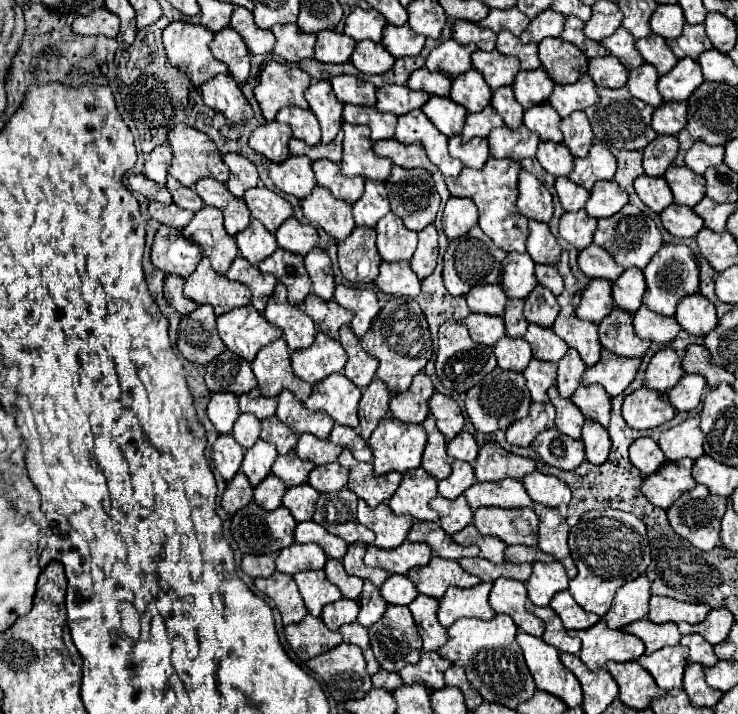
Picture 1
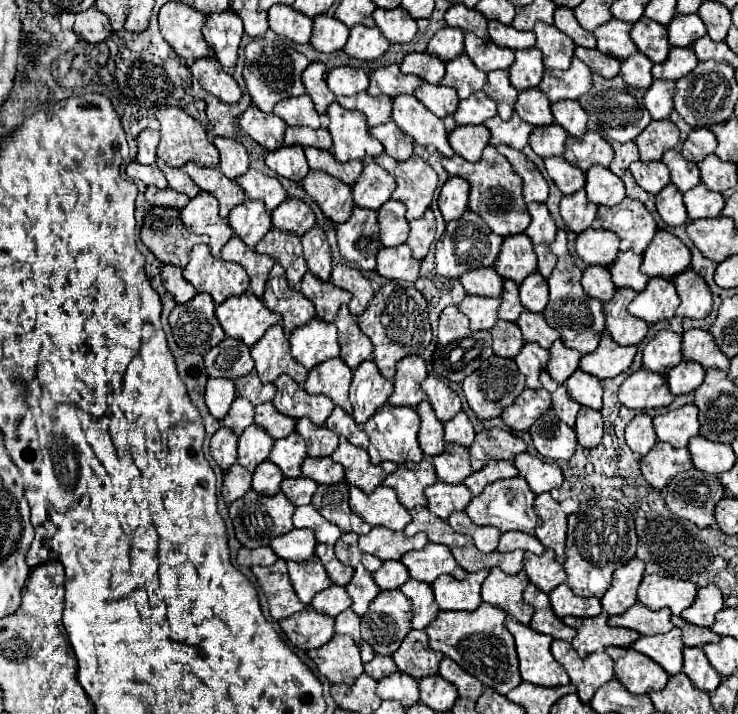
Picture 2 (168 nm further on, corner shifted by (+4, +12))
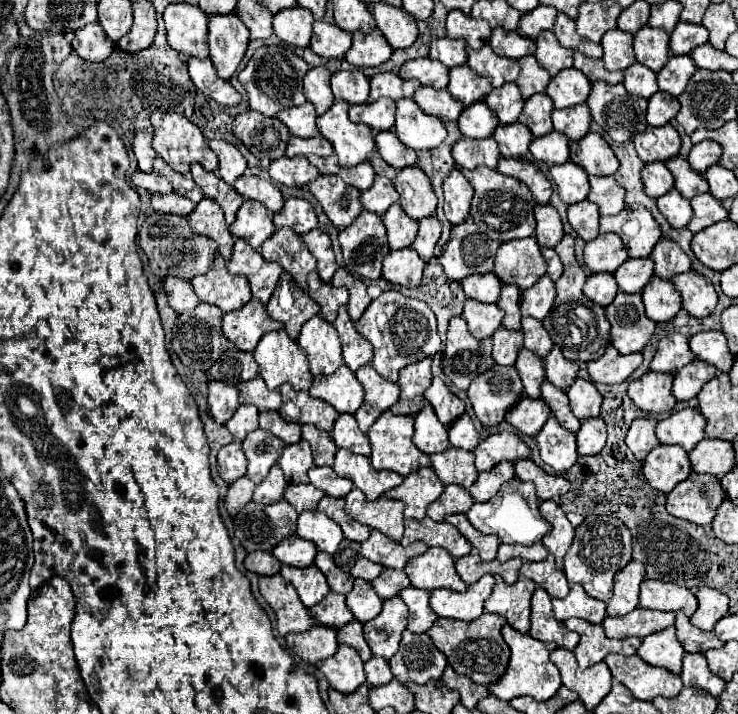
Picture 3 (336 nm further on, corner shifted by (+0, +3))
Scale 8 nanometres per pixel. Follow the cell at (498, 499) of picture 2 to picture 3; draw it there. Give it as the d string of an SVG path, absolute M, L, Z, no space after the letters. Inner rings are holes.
M519 479L507 481L501 485L497 495L485 503L473 503L473 507L467 511L469 523L485 533L485 535L497 535L501 543L517 543L517 545L531 545L543 539L543 535L549 533L547 521L539 515L539 503L535 495L535 485L525 483Z

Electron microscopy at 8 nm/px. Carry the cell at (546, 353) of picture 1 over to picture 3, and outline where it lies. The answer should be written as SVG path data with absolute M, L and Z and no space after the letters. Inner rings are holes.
M523 317L523 333L525 333L525 349L537 353L539 357L545 357L553 349L553 341L549 333L545 331L543 323L533 317Z

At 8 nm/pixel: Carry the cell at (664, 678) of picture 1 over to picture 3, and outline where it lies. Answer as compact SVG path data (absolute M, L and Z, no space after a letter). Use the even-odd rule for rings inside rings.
M671 627L671 629L663 629L659 633L647 635L641 641L641 647L637 649L637 655L645 663L651 663L655 667L663 667L663 669L679 675L685 649L675 635L675 627Z

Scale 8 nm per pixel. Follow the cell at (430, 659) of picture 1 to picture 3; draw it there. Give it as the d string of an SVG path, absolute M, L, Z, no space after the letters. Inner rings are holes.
M405 631L401 647L389 661L395 679L403 685L407 683L427 683L439 679L447 657L429 641L427 633Z

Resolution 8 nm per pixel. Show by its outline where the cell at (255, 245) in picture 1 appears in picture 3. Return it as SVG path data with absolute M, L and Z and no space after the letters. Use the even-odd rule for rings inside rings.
M247 199L237 211L237 219L229 227L229 231L235 237L245 239L255 251L259 251L261 245L275 233L275 225L269 211L261 203Z

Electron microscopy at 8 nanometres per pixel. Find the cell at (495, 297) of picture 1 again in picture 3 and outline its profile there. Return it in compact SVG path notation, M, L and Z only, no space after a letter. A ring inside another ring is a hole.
M483 273L483 275L469 275L463 279L463 291L467 299L483 301L483 303L497 303L501 295L503 283L497 279L495 273Z

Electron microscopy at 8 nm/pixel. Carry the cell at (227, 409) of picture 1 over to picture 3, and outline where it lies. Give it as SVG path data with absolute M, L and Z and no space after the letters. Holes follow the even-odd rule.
M219 381L209 383L209 415L217 423L223 425L235 413L237 407L239 407L237 387L223 385Z

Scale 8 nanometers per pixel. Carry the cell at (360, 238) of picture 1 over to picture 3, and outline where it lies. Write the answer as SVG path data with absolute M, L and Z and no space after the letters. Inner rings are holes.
M361 211L361 215L339 233L339 243L351 275L365 279L381 277L381 265L389 253L389 245L379 215Z

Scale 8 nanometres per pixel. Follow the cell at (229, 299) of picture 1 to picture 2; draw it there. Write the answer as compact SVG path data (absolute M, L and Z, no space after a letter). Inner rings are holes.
M197 244L193 248L183 278L193 284L197 292L211 294L217 306L229 296L239 296L249 288L249 276L243 266L211 256L207 244Z

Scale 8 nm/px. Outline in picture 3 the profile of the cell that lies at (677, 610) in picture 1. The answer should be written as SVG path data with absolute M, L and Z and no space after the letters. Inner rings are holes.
M643 581L641 585L641 607L655 611L683 611L691 617L697 609L697 597L675 583L665 581Z

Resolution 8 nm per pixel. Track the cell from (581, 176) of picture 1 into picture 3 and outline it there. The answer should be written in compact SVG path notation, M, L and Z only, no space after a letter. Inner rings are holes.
M587 133L583 139L571 143L569 151L569 159L583 167L587 175L613 175L619 169L619 161L609 143L597 133Z

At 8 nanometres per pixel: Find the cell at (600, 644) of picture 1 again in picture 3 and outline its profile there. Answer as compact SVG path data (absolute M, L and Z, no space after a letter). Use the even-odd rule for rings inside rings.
M567 619L565 627L581 635L579 645L573 651L579 669L587 669L589 665L603 661L609 653L633 655L641 645L641 639L637 637L607 639L601 625L591 625L589 621L583 621L583 619Z

